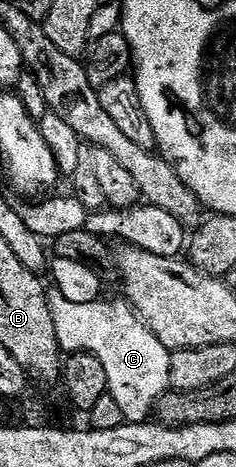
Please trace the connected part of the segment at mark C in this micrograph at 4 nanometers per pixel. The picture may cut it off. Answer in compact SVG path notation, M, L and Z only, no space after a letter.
M54 291L51 303L55 334L62 353L90 352L103 362L103 370L107 370L107 394L123 410L125 423L143 424L154 415L158 398L169 388L171 352L134 312L132 304L121 300L102 298L80 304L67 302L63 294Z

